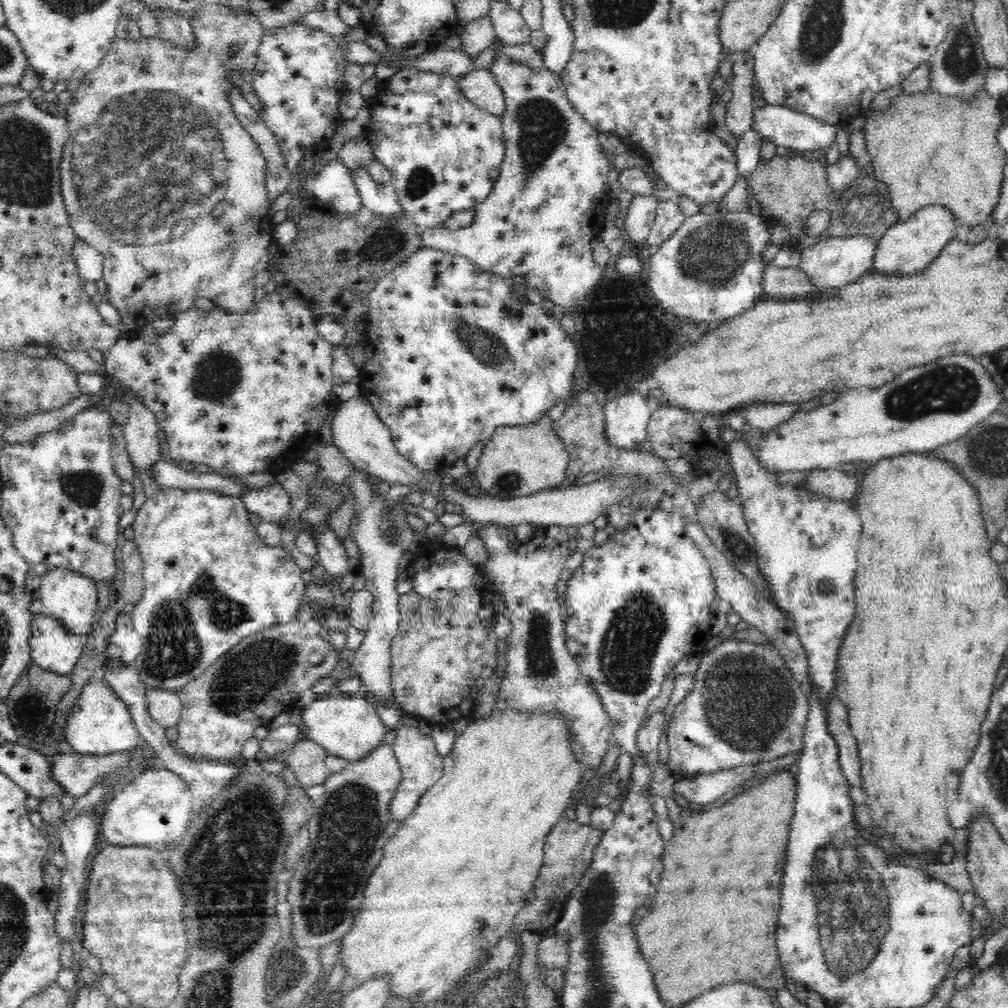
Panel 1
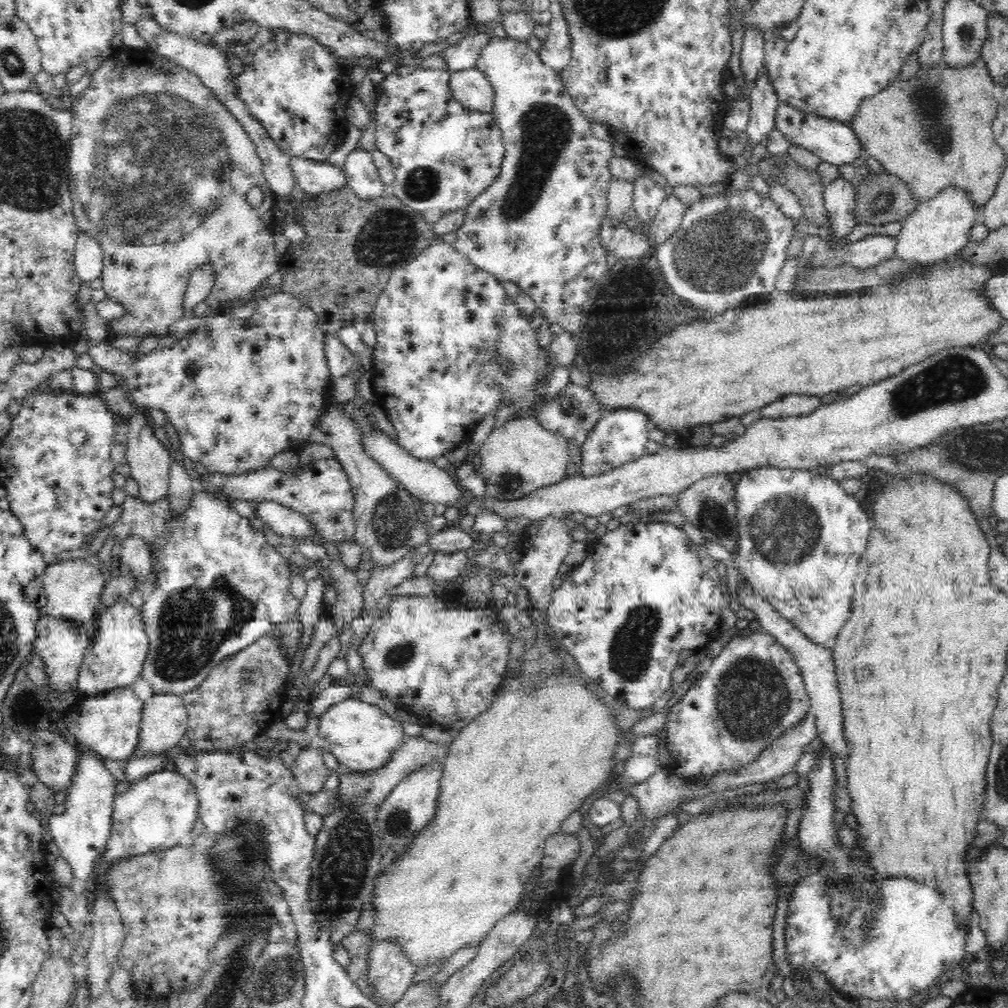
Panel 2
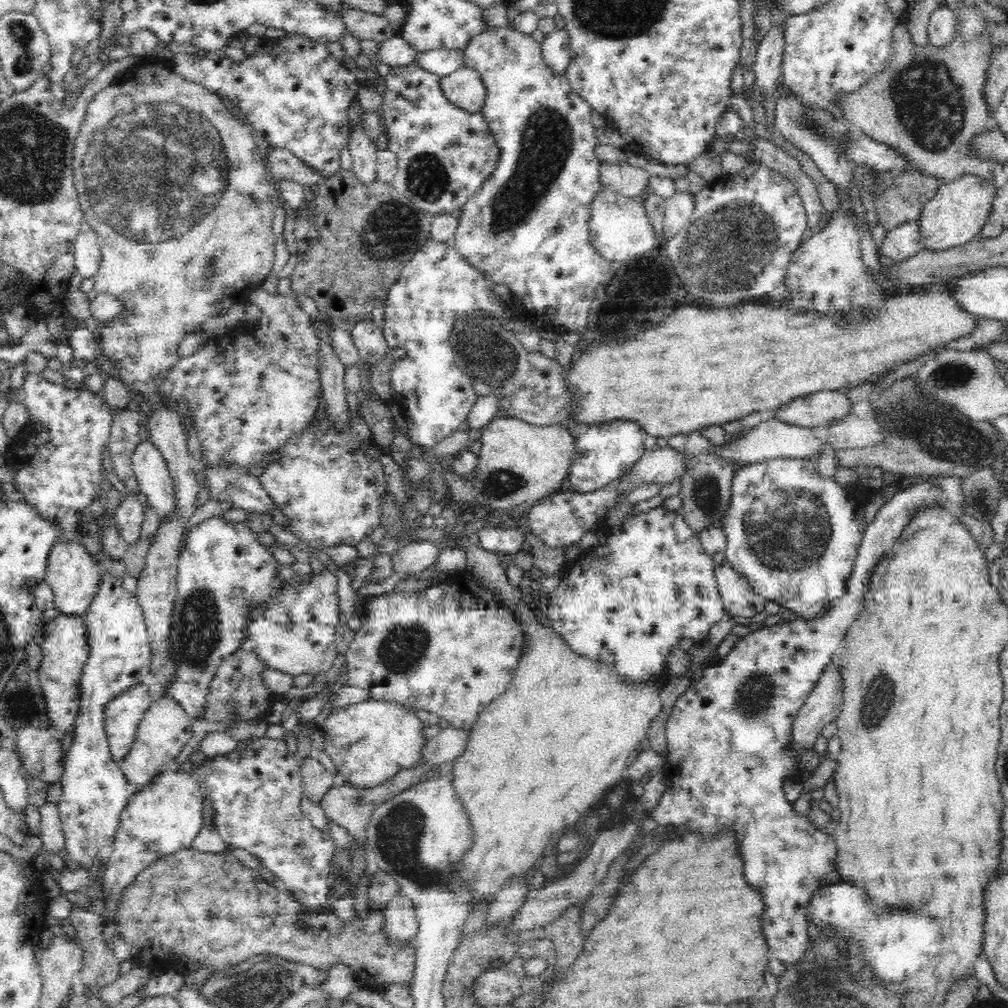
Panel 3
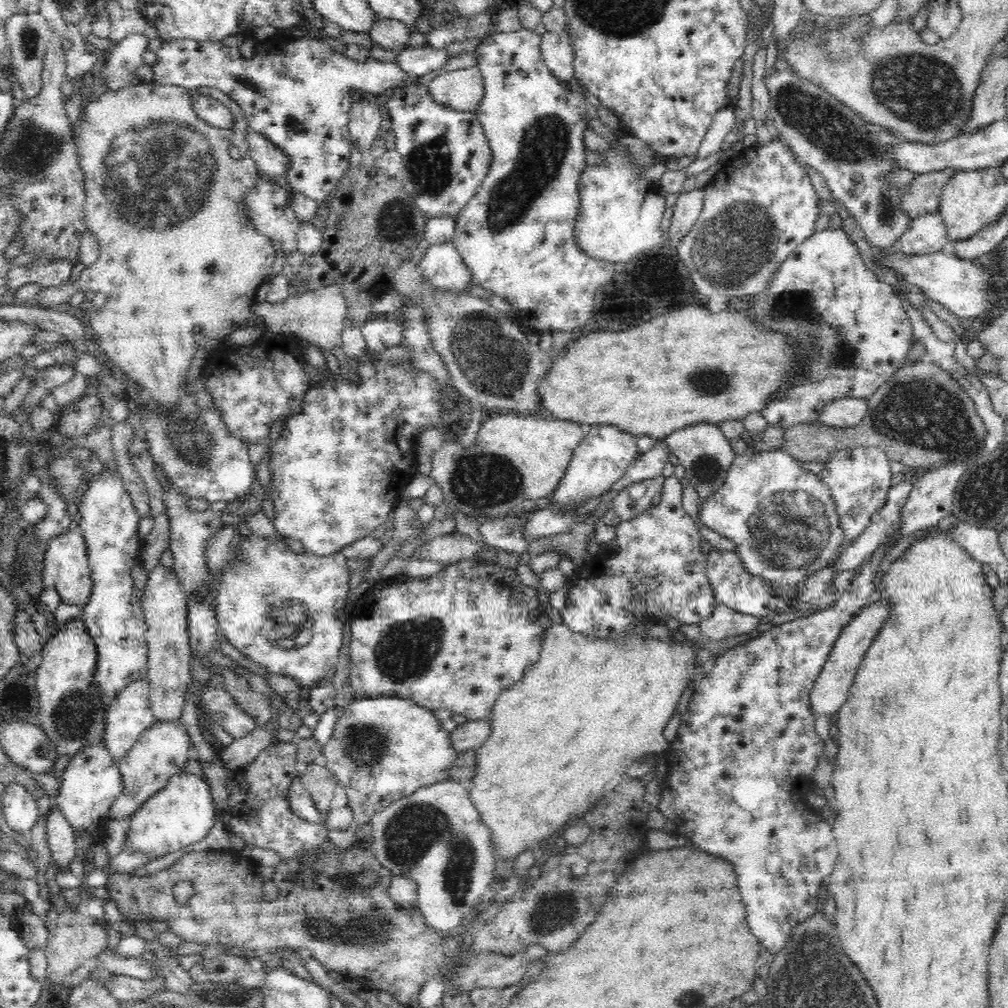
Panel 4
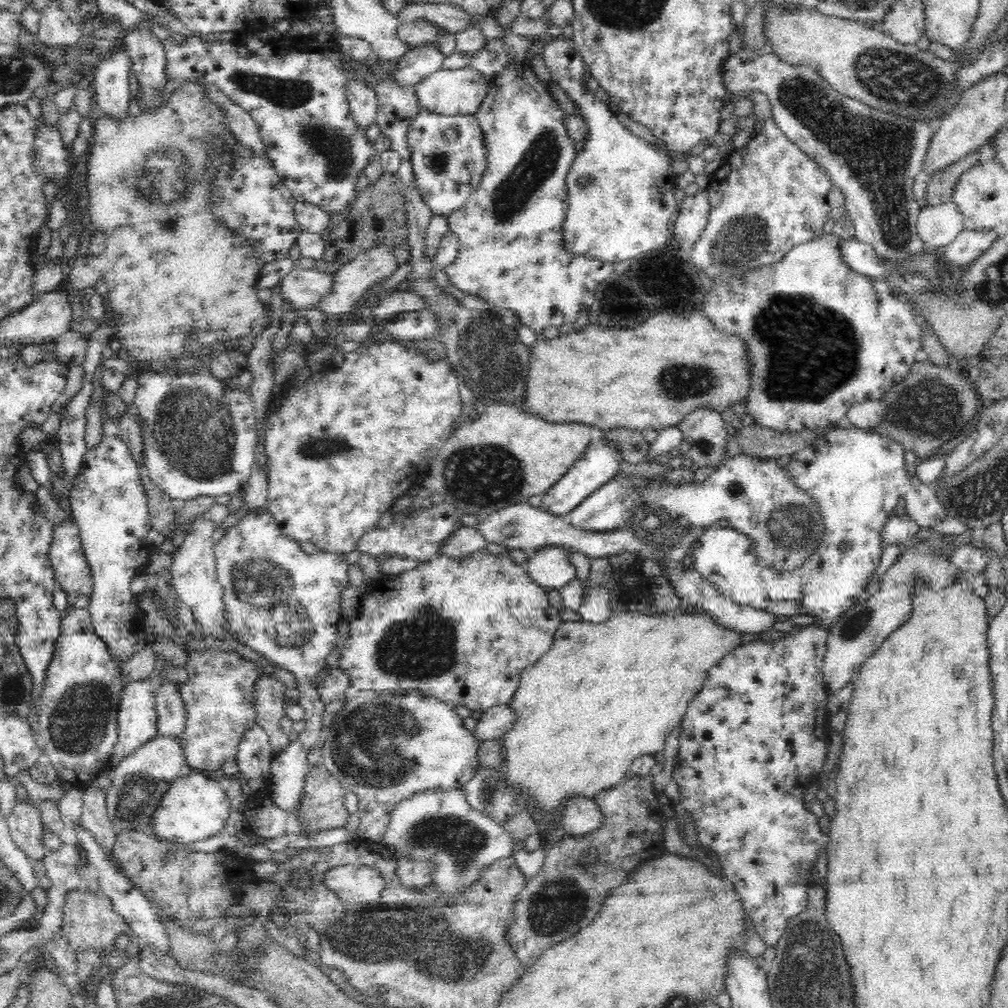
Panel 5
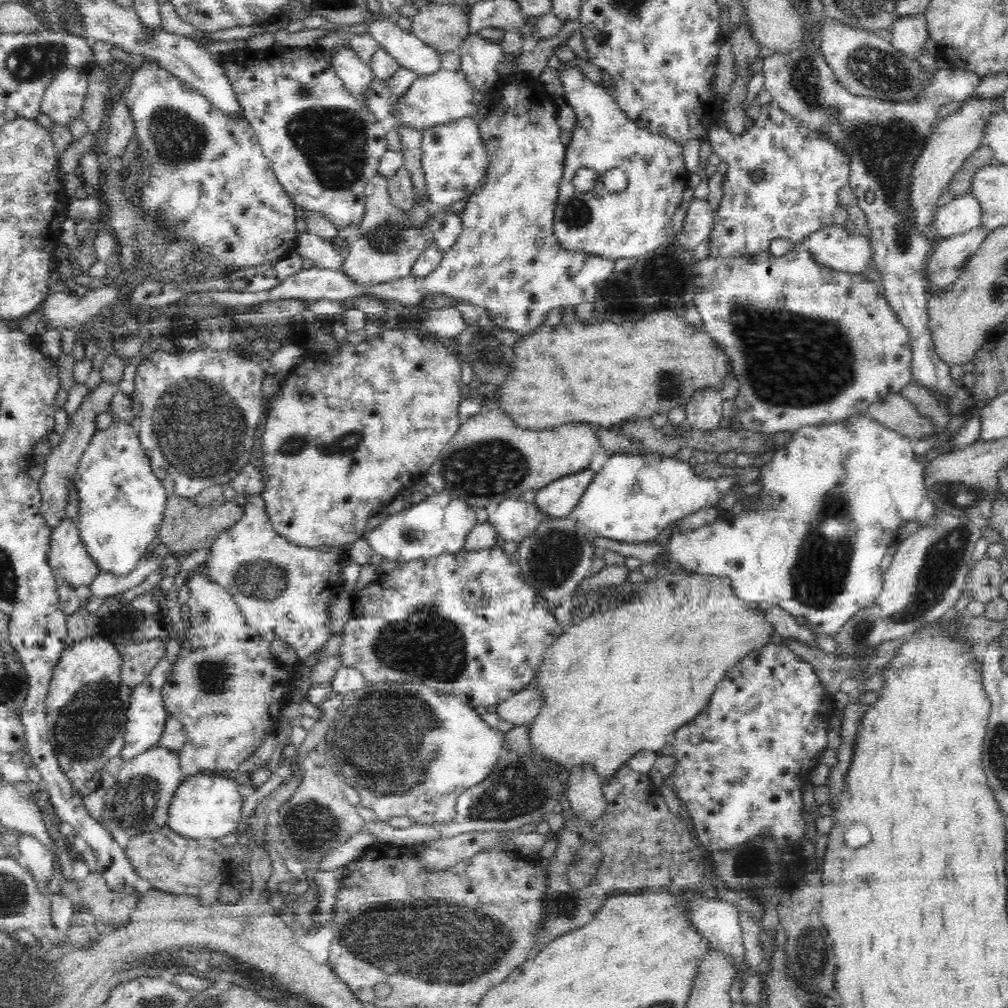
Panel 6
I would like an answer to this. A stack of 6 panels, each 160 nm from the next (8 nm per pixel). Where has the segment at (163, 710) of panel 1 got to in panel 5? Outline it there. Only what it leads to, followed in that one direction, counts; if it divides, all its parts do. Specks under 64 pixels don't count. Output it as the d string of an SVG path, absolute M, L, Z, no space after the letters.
M159 734L154 740L136 749L112 767L111 782L107 788L108 818L116 827L136 831L147 824L151 826L156 810L159 810L162 795L168 792L172 781L180 777L180 769L186 757L179 738L166 738Z

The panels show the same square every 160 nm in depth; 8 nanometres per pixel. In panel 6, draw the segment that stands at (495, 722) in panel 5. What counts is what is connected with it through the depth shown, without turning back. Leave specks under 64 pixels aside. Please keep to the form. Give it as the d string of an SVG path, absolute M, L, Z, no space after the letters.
M532 681L510 698L499 703L496 706L495 714L514 723L514 726L529 726L534 718L540 714L544 704L546 704L546 697L538 689L538 683Z

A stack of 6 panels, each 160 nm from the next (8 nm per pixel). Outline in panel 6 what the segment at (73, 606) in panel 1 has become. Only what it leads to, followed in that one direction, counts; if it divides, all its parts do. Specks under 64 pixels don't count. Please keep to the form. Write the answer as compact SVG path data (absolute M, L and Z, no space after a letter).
M68 517L62 519L58 526L51 529L47 557L58 584L68 584L74 589L79 586L90 586L101 571L98 563L92 559L86 545L82 542L77 521Z

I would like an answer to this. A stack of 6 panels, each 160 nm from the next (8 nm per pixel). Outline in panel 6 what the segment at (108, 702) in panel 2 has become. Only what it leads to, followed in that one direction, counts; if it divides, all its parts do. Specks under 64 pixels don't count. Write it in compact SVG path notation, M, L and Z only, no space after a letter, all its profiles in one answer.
M148 680L144 684L136 686L132 691L128 706L126 744L124 744L124 748L120 754L123 760L130 760L138 756L138 754L142 754L145 750L157 746L164 732L168 716L169 714L167 713L161 691L152 688Z

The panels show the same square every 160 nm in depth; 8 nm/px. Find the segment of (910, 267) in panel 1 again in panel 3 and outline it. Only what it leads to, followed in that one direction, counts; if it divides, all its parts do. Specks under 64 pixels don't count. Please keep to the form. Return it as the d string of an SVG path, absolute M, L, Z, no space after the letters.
M965 174L951 181L943 182L932 200L924 206L919 218L926 236L924 249L942 250L963 245L980 234L999 193L996 178L979 174Z

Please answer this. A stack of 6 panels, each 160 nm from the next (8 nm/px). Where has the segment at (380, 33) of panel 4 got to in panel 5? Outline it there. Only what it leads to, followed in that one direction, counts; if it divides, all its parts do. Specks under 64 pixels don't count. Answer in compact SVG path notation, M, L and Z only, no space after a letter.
M420 18L413 21L400 22L399 35L408 44L415 47L436 47L439 48L440 38L448 36L448 29L436 25L427 18Z

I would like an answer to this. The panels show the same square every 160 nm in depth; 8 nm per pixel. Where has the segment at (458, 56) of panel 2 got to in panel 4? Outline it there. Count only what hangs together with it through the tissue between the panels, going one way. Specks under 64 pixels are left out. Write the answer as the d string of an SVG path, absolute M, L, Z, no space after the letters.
M430 46L408 47L397 53L397 63L408 74L421 77L430 73L438 74L450 58L446 49L435 49Z

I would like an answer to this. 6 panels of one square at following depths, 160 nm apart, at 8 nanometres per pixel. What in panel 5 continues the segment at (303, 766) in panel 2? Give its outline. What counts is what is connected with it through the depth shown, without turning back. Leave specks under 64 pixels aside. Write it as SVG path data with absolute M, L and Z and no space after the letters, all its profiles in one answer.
M323 764L314 765L305 781L303 795L299 802L300 806L296 808L295 813L292 813L296 815L300 826L302 826L302 836L318 837L324 831L346 827L349 813L344 806L344 795L347 792L342 783L338 782Z

